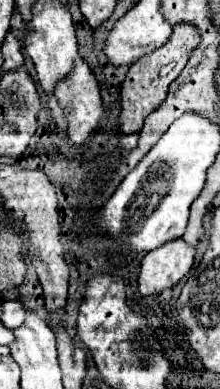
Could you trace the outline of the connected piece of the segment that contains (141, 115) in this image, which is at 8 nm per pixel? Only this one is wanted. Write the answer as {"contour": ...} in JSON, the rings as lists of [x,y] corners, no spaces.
{"contour":[[[184,22],[174,26],[172,38],[164,46],[160,46],[156,52],[150,52],[148,56],[142,56],[138,62],[134,62],[134,66],[128,70],[120,88],[120,96],[122,96],[120,130],[124,134],[136,134],[142,130],[144,118],[164,102],[170,82],[178,78],[178,74],[182,72],[182,68],[186,66],[186,62],[190,60],[192,52],[198,46],[200,46],[200,30],[196,28],[196,24]]]}

